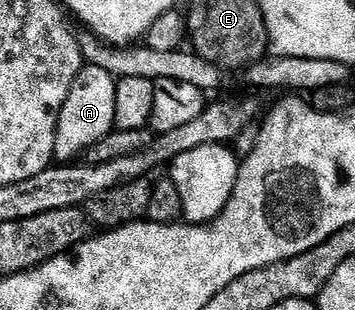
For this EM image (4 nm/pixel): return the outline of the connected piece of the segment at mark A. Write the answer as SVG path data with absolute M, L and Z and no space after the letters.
M87 64L78 74L69 90L69 98L65 98L65 106L61 106L59 111L59 121L55 131L55 155L54 159L59 162L75 162L82 154L90 153L95 145L116 131L115 111L117 110L117 90L115 85L116 77L111 75L109 70L101 70L101 66Z

